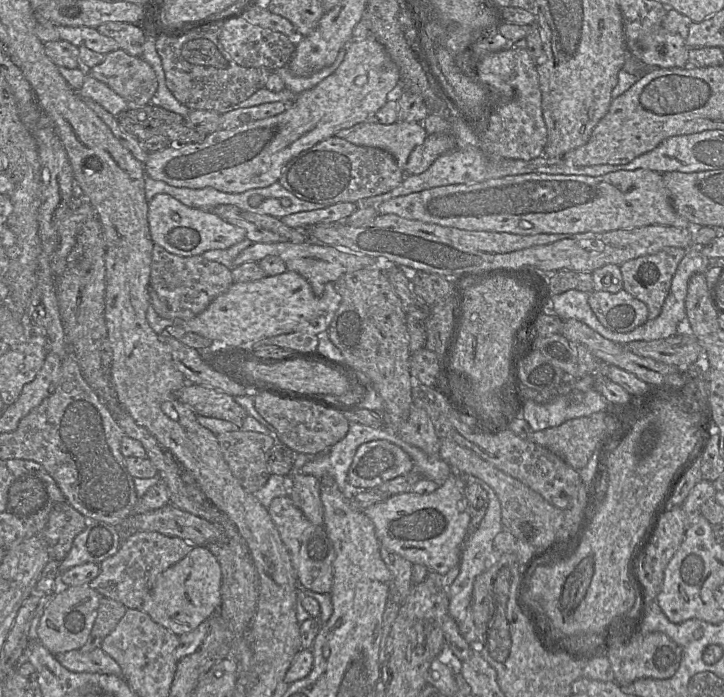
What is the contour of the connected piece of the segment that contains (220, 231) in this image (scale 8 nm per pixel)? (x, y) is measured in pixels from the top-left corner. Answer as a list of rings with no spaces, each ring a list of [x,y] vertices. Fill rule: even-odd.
[[[157,194],[149,201],[148,223],[153,243],[179,256],[195,256],[209,250],[228,249],[247,238],[244,229],[221,219],[212,210],[190,208],[167,194]]]

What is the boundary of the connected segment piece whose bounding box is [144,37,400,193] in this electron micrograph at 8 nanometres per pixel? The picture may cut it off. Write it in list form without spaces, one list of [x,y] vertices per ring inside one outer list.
[[[374,37],[359,42],[350,42],[337,70],[316,87],[299,94],[287,111],[276,116],[250,122],[232,130],[218,130],[208,134],[201,143],[171,146],[150,153],[144,163],[147,177],[178,188],[213,188],[226,193],[243,193],[257,188],[266,188],[279,181],[285,166],[300,153],[335,135],[336,132],[362,124],[377,112],[388,100],[393,100],[396,85],[400,81],[399,68],[385,47]]]

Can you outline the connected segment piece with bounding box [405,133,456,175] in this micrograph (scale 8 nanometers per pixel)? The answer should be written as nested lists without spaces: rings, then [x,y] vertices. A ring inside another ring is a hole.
[[[434,133],[426,137],[421,145],[411,152],[405,167],[405,174],[421,174],[441,155],[456,147],[456,138],[452,134]]]

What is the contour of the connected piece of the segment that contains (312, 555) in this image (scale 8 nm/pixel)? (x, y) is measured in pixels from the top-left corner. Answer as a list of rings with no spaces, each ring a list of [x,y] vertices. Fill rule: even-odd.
[[[289,495],[274,498],[268,510],[290,554],[301,589],[330,595],[333,585],[333,562],[336,553],[325,527],[312,524]]]

